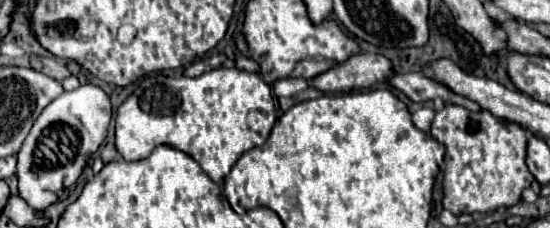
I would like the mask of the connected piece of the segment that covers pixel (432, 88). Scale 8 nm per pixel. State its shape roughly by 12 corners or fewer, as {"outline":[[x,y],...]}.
{"outline":[[421,72],[395,74],[387,80],[413,102],[443,98],[473,112],[477,102],[453,94]]}

